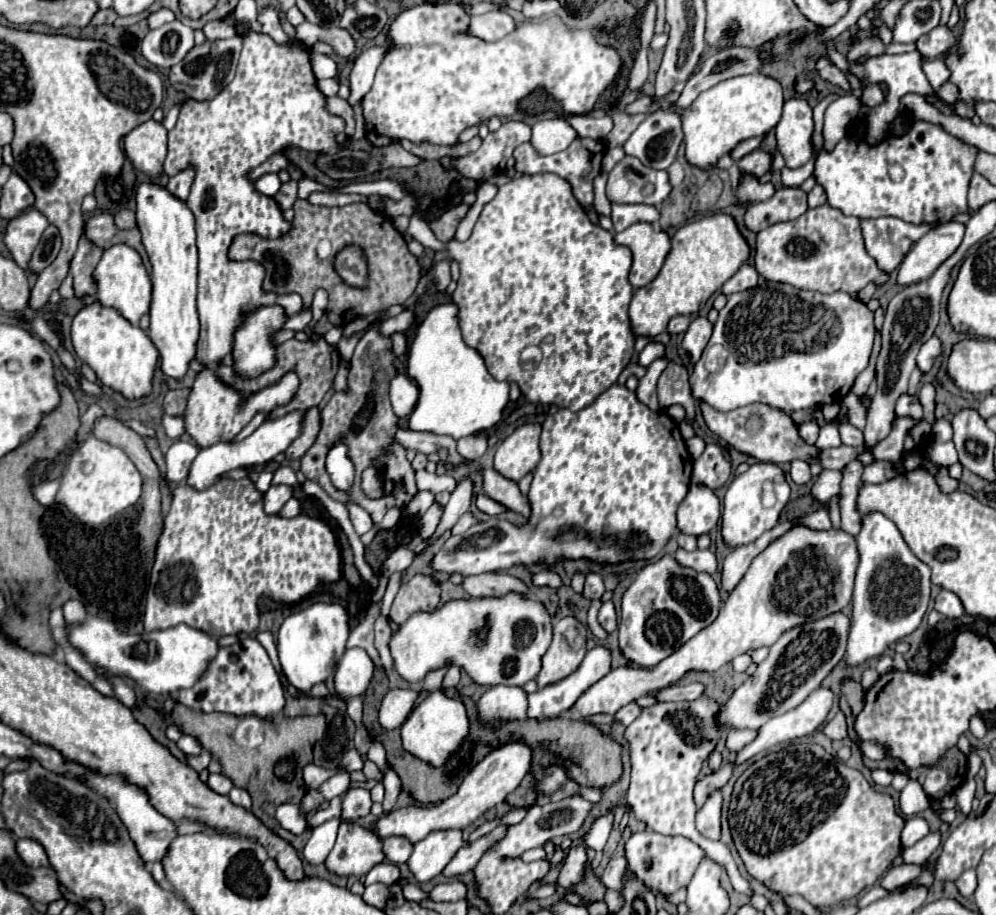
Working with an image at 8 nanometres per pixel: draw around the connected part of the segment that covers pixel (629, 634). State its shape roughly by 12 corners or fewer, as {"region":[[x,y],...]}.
{"region":[[671,554],[641,568],[623,594],[619,646],[651,668],[675,650],[645,638],[667,610],[683,642],[719,612],[709,574]]}

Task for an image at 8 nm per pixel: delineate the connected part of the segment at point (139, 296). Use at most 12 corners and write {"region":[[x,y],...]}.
{"region":[[107,248],[97,300],[133,326],[149,312],[151,278],[137,250]]}

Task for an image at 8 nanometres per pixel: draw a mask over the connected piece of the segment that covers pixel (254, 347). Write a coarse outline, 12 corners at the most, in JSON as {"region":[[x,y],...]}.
{"region":[[259,308],[235,334],[235,370],[257,376],[275,364],[269,334],[283,308]]}

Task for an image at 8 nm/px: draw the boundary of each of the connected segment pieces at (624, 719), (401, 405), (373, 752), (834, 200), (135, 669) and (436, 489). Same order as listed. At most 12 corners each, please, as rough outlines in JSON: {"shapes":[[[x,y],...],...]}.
{"shapes":[[[637,702],[623,706],[615,716],[621,724],[631,724],[643,708]],[[397,374],[391,380],[393,412],[409,416],[417,400],[417,384]],[[381,742],[371,744],[367,758],[379,766],[381,774],[389,770]],[[915,120],[867,122],[813,178],[845,216],[949,222],[969,212],[979,148]],[[87,616],[71,644],[155,696],[191,688],[217,656],[207,632],[121,634]],[[417,470],[415,480],[419,490],[439,494],[453,492],[455,478]]]}

